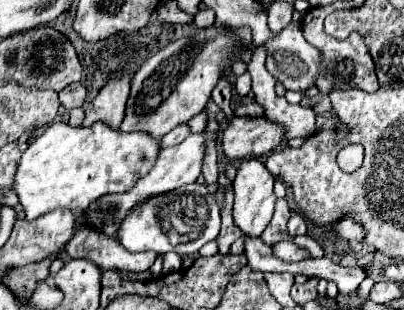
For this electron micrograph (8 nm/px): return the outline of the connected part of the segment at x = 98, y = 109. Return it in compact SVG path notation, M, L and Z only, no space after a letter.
M132 76L118 78L102 86L102 90L96 94L96 98L86 106L86 118L82 126L90 126L98 120L108 122L112 128L118 128L124 118L124 106L128 102L128 90L132 86Z

